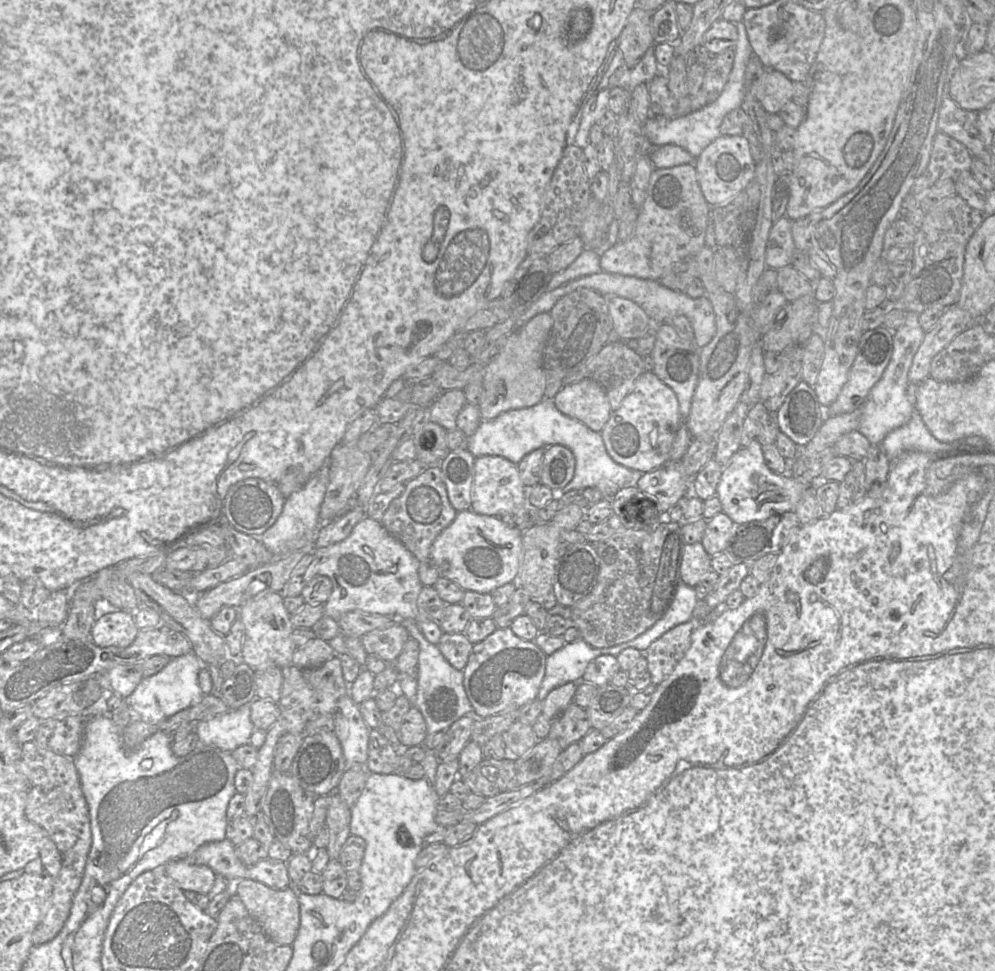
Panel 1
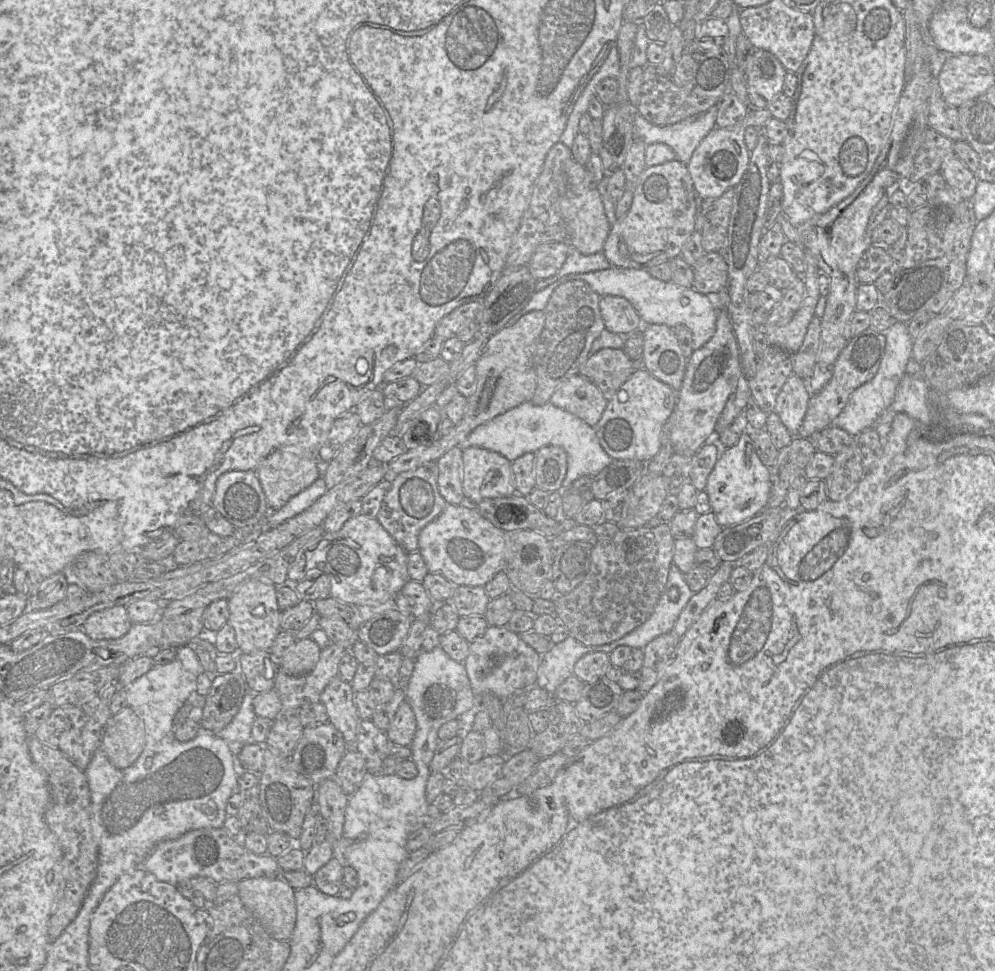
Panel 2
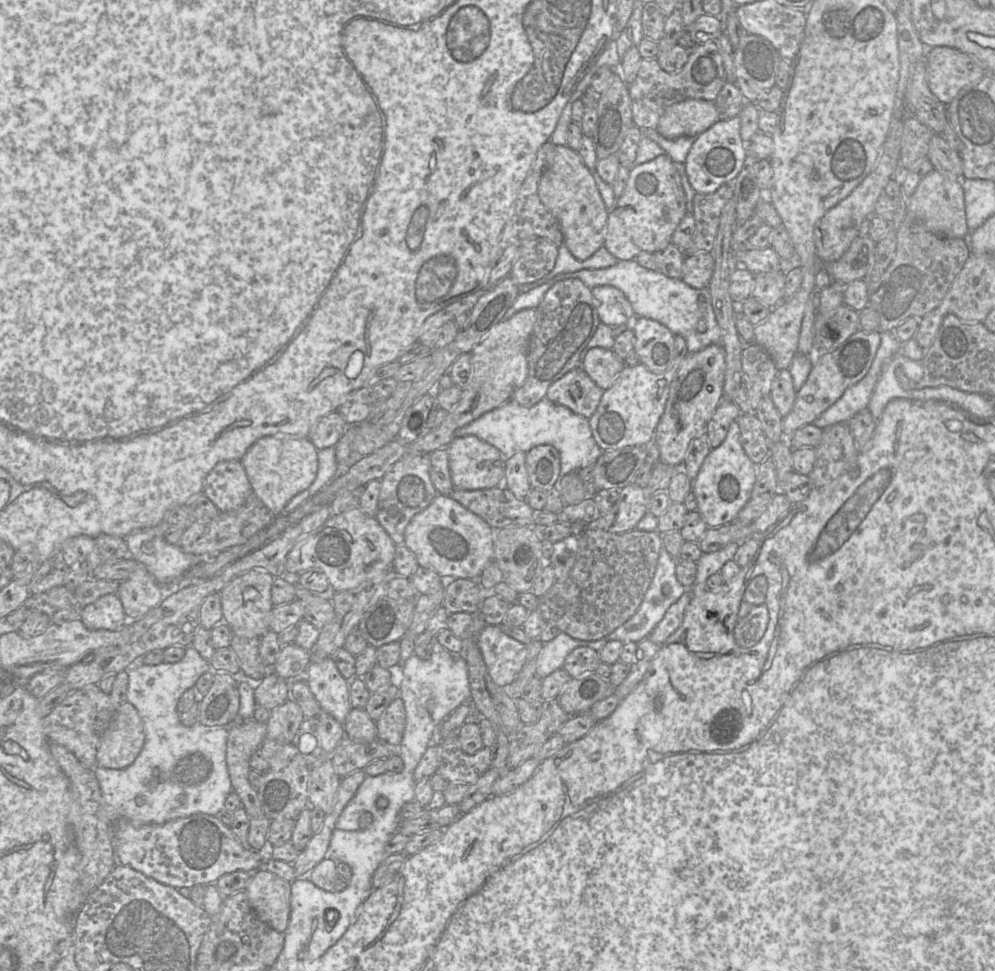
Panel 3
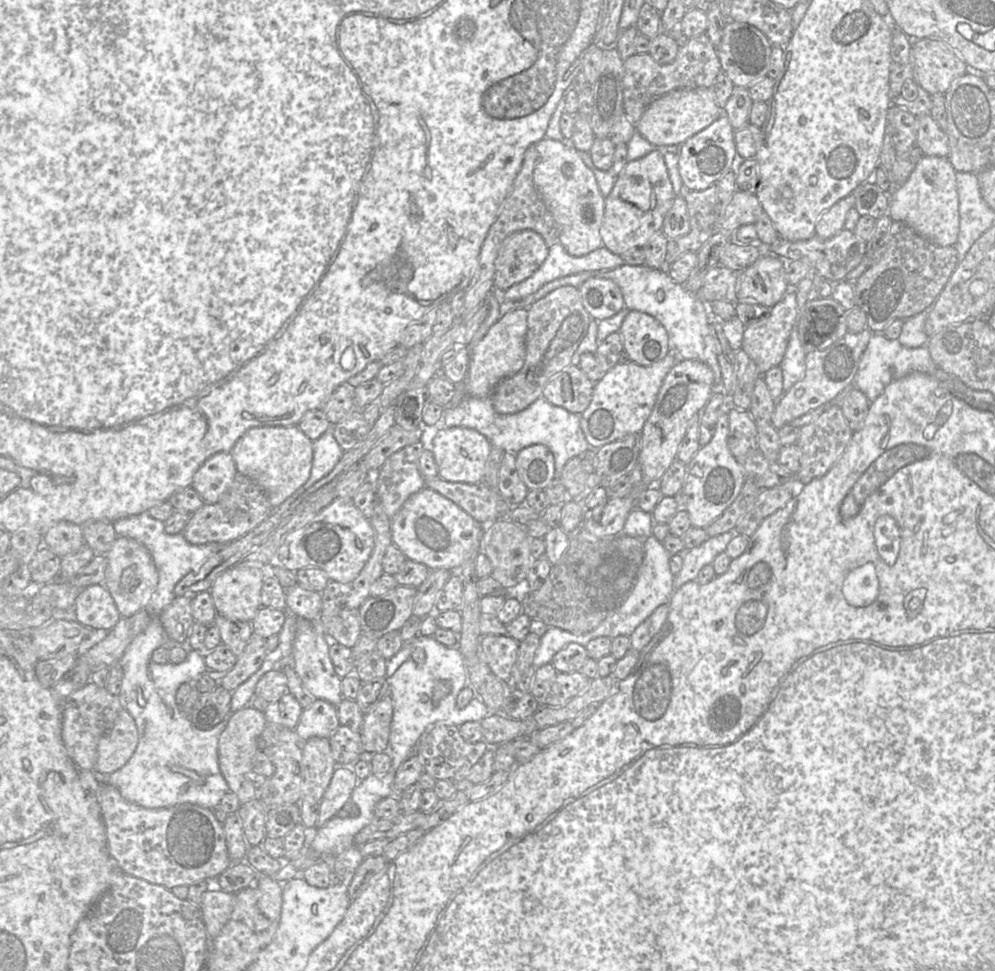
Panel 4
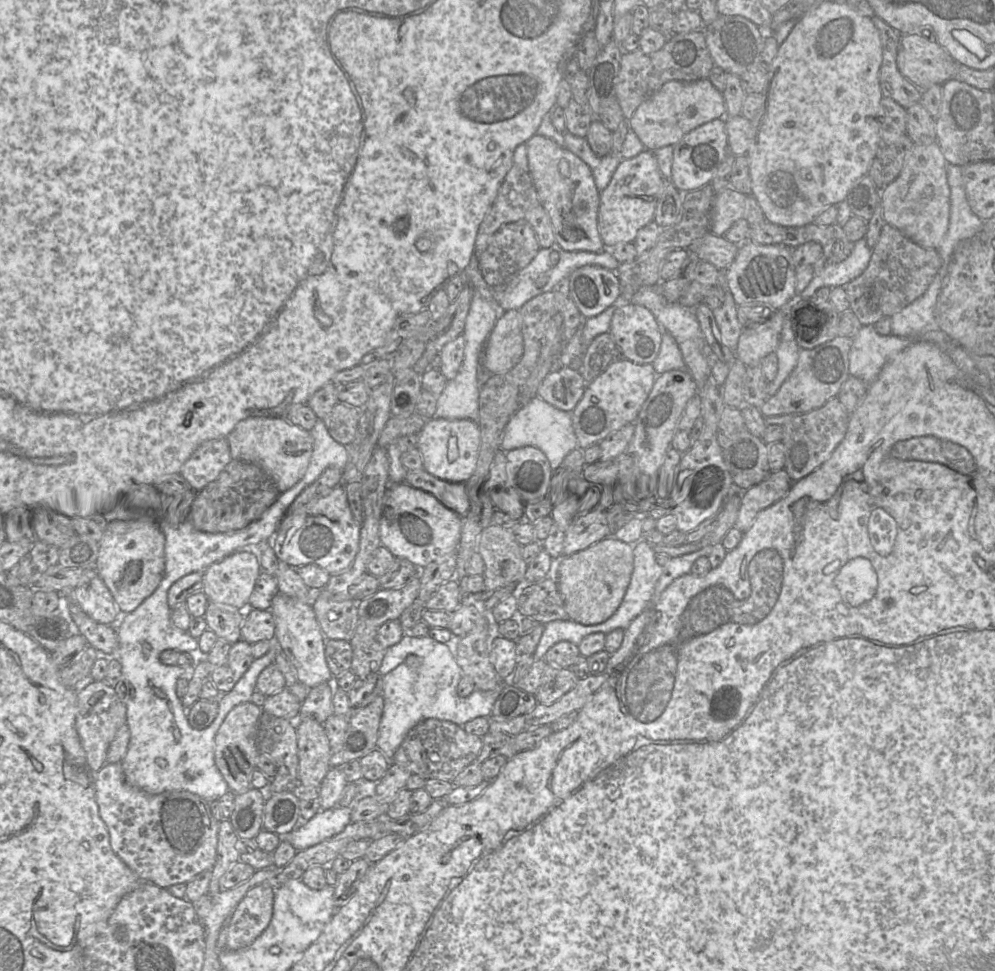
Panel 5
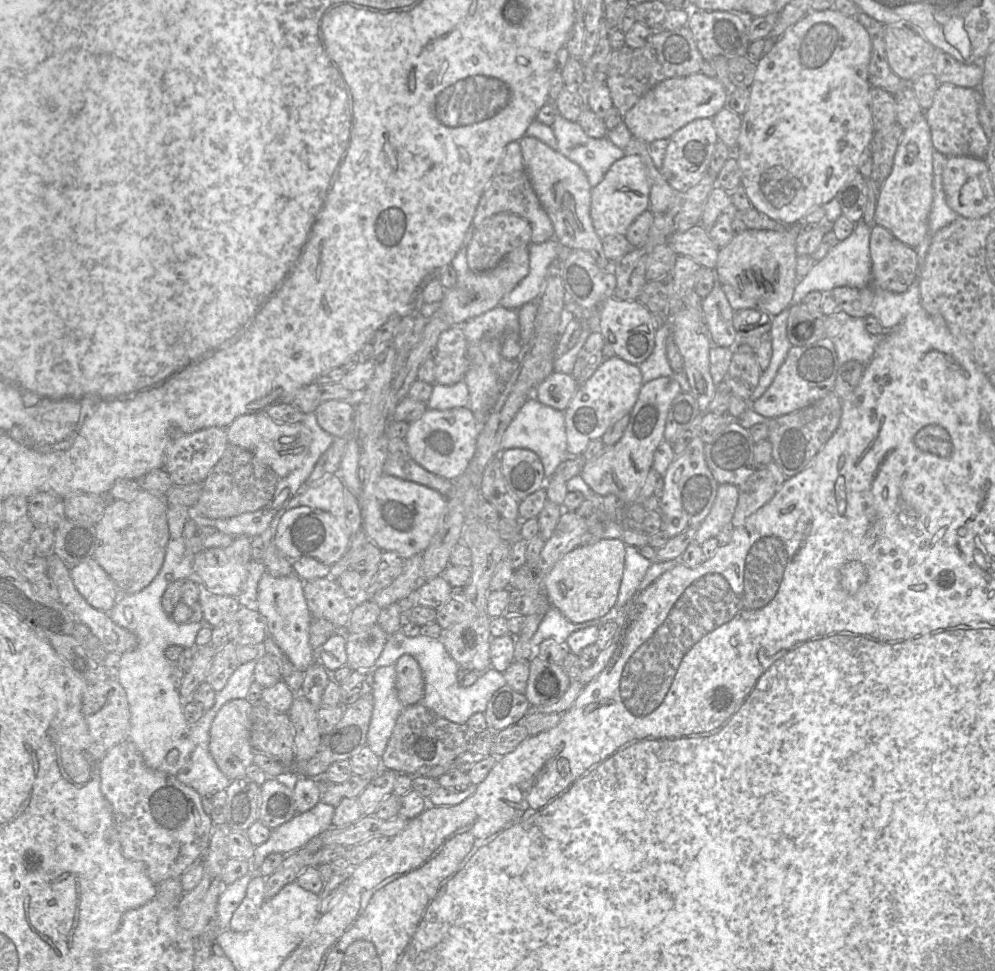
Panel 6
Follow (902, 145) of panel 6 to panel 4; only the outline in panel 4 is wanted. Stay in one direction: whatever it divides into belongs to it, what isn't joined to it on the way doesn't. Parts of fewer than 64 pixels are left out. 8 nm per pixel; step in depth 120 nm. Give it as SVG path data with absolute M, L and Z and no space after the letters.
M923 155L907 181L898 185L889 196L888 215L893 221L906 223L938 246L953 246L957 242L960 216L956 170L948 158Z

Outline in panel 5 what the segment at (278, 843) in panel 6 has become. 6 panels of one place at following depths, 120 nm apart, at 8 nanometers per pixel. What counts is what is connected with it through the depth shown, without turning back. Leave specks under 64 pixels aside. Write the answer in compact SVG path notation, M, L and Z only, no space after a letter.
M336 806L320 810L308 821L301 821L297 828L280 836L296 851L308 849L342 832L351 823L351 808Z

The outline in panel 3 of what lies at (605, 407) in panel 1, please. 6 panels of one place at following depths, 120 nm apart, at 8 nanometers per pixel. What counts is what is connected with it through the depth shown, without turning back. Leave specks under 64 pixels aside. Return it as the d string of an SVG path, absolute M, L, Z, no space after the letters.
M576 367L549 386L546 398L589 419L596 411L602 394L603 390L585 371Z

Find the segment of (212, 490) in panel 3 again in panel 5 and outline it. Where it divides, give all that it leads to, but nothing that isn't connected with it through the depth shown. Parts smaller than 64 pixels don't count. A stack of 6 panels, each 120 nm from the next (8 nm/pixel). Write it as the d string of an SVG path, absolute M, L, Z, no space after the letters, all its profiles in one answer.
M226 438L203 442L183 464L179 479L189 494L198 497L208 491L232 460Z

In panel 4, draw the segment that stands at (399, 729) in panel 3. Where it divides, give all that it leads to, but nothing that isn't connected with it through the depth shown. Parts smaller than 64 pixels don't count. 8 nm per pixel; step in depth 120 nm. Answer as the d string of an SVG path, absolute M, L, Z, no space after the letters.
M385 696L370 712L364 715L360 736L367 756L388 749L392 717L393 701L390 696Z

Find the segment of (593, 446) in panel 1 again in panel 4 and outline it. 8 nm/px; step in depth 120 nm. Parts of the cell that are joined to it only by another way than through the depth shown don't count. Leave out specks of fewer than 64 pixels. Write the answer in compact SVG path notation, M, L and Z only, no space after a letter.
M459 384L452 402L444 408L440 425L449 428L465 427L474 429L484 435L491 446L513 454L531 445L545 445L554 455L554 476L558 478L560 478L565 464L571 458L580 456L592 449L581 429L580 416L569 412L563 407L551 404L543 396L518 413L499 414L495 411L489 398L470 396L466 393L463 384Z

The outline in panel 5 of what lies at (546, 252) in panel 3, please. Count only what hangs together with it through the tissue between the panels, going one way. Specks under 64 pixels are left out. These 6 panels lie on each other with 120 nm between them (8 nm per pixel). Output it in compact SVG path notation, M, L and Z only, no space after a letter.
M525 220L502 225L489 239L486 249L478 258L483 279L490 288L501 288L525 268L540 249L536 233Z

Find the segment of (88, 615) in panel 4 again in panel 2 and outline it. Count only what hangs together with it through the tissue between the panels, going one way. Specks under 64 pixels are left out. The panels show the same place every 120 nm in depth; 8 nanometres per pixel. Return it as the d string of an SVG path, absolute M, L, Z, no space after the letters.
M115 605L92 613L80 629L94 640L108 640L124 636L131 625L126 606Z

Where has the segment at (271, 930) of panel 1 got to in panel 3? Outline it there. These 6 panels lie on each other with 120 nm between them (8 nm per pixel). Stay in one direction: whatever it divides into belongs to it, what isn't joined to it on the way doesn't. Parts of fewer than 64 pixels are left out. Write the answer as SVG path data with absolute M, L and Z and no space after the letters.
M257 870L245 892L259 919L284 934L290 919L291 882L269 871Z

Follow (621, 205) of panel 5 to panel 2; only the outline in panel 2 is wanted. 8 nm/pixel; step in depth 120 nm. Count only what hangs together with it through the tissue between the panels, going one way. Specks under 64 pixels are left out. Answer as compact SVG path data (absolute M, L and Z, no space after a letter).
M679 160L647 167L640 175L633 191L633 201L628 213L611 224L603 252L611 266L647 269L650 266L680 256L681 249L695 229L697 193L687 165Z

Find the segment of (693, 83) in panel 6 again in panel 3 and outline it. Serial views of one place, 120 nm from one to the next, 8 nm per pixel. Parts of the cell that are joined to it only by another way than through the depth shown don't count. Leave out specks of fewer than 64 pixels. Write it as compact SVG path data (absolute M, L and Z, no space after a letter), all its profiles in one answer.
M687 99L668 106L660 117L656 130L668 139L696 137L717 120L714 102Z

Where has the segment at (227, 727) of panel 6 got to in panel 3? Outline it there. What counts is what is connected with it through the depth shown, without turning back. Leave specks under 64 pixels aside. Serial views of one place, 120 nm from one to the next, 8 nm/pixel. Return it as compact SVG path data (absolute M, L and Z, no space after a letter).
M238 716L231 723L233 727L229 731L226 749L226 763L230 776L232 789L237 793L241 800L241 805L246 810L250 818L264 817L264 812L258 797L257 790L248 781L248 773L251 770L249 760L251 755L260 747L266 737L267 725L254 718L242 720Z

